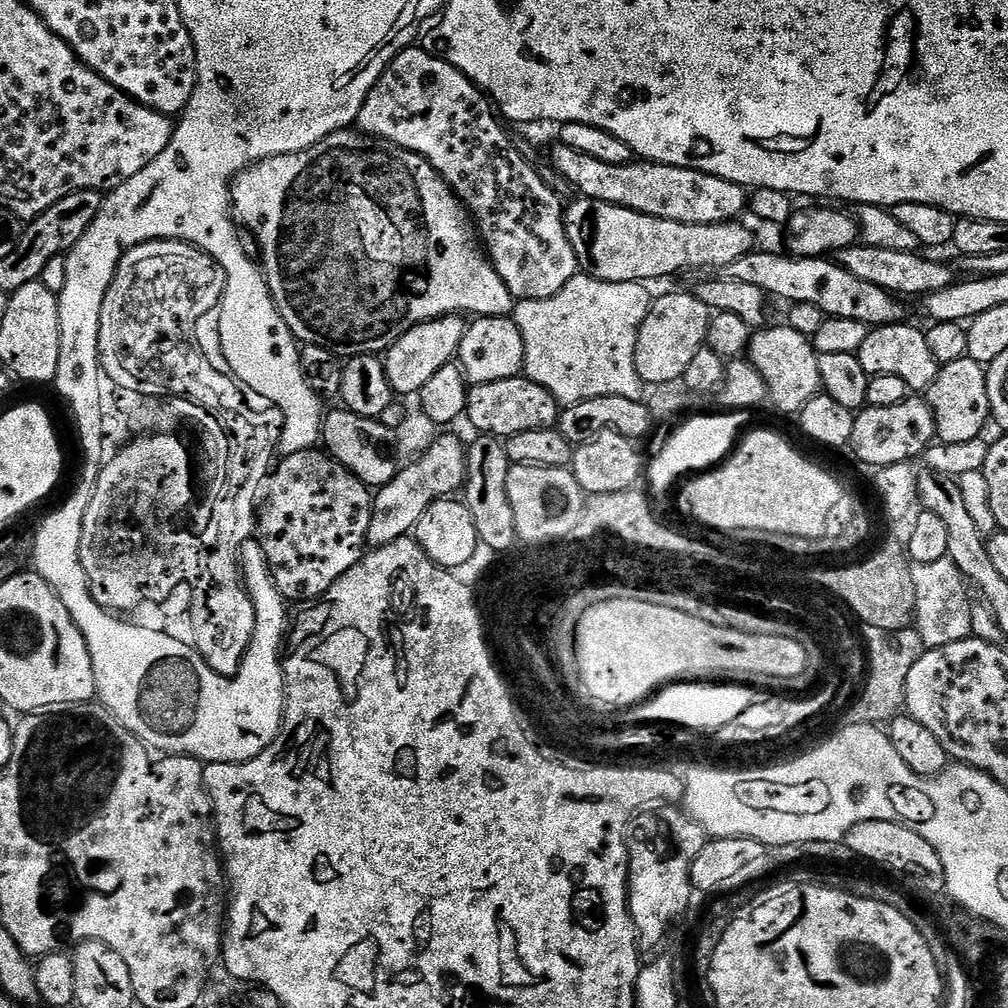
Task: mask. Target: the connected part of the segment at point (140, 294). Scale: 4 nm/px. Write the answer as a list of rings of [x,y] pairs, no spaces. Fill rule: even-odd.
[[[152,244],[144,248],[129,248],[120,259],[115,276],[103,298],[99,320],[100,366],[105,377],[115,383],[115,387],[129,388],[152,396],[156,392],[192,392],[192,396],[210,396],[224,392],[232,394],[238,388],[242,377],[236,374],[231,360],[224,350],[223,318],[220,322],[200,322],[206,318],[208,310],[222,306],[226,299],[226,270],[210,254],[192,244],[178,246],[178,256],[174,256],[172,246],[176,244]]]

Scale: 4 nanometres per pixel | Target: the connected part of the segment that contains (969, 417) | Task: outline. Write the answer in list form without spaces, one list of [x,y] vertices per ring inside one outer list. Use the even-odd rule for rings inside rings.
[[[968,355],[958,362],[950,362],[941,367],[934,382],[928,387],[926,399],[932,407],[937,437],[943,443],[979,440],[983,433],[980,431],[990,424],[988,373],[985,365],[974,362]]]

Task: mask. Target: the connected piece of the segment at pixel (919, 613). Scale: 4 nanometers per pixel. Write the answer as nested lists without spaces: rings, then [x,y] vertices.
[[[950,559],[912,565],[914,598],[916,599],[916,632],[922,638],[925,649],[950,646],[950,642],[962,642],[972,636],[974,605],[968,597],[970,585]]]

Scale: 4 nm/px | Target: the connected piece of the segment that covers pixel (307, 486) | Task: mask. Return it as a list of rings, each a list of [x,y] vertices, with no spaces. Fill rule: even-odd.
[[[309,450],[283,457],[272,474],[272,493],[264,504],[256,526],[256,536],[260,538],[258,547],[266,554],[274,582],[285,598],[292,599],[293,596],[296,600],[315,602],[324,597],[326,590],[330,590],[330,586],[334,586],[334,582],[338,582],[346,570],[353,568],[365,556],[369,547],[373,489],[324,450]]]

